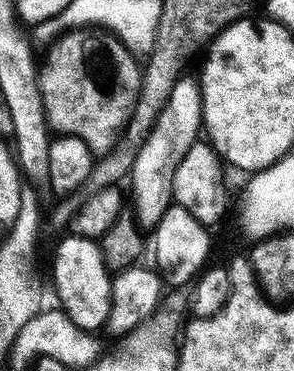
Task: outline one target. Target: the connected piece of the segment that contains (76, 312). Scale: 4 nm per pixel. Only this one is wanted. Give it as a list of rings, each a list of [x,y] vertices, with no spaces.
[[[67,235],[67,238],[55,249],[55,258],[51,261],[51,277],[55,280],[55,293],[60,301],[58,304],[77,328],[96,331],[95,329],[102,330],[106,326],[111,306],[112,274],[105,267],[98,244],[92,238]]]

